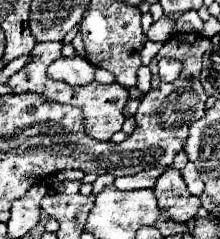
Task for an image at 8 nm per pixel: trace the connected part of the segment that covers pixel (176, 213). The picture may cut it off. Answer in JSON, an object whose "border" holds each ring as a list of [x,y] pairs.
{"border":[[[169,167],[165,175],[157,179],[157,187],[153,191],[159,201],[159,207],[179,223],[187,223],[201,207],[201,199],[189,193],[183,177],[177,175],[173,167]]]}

